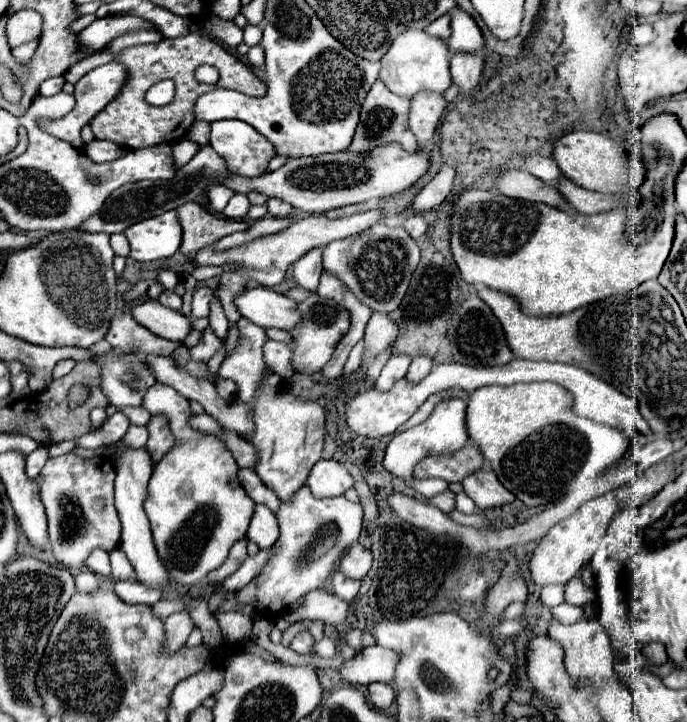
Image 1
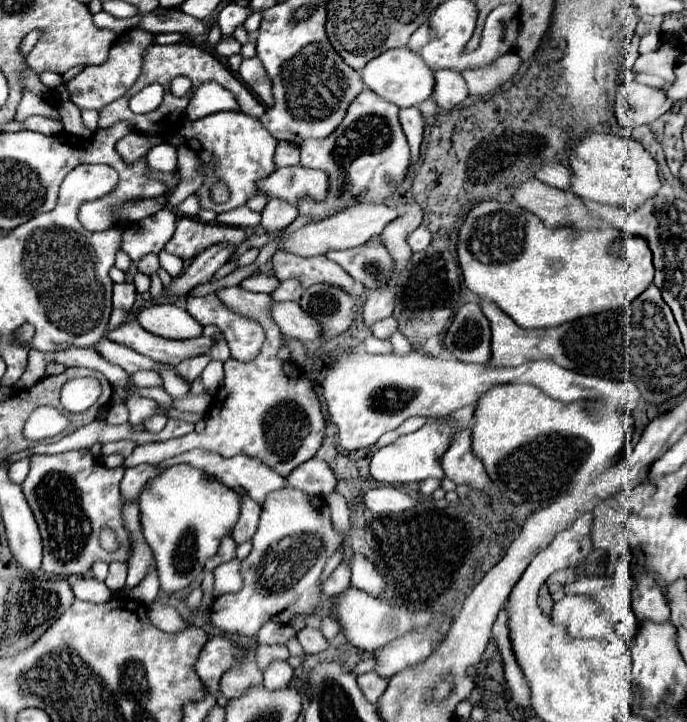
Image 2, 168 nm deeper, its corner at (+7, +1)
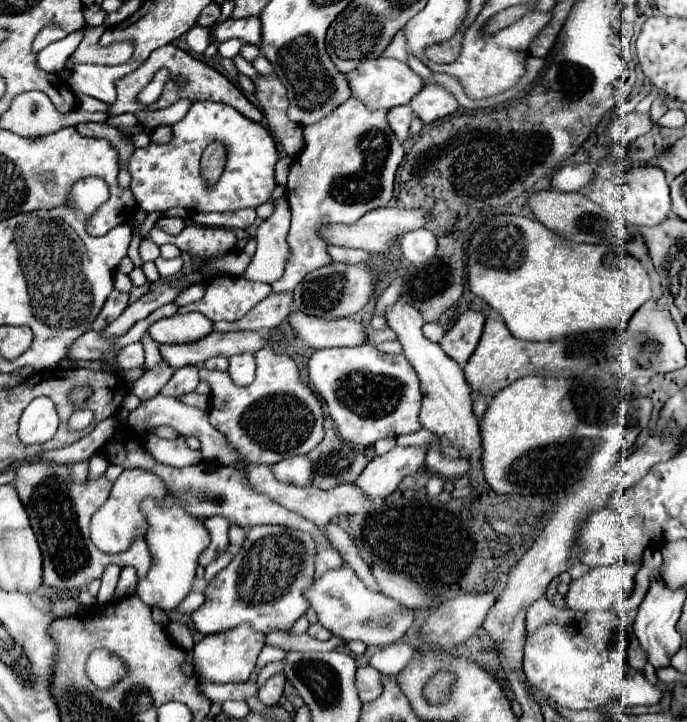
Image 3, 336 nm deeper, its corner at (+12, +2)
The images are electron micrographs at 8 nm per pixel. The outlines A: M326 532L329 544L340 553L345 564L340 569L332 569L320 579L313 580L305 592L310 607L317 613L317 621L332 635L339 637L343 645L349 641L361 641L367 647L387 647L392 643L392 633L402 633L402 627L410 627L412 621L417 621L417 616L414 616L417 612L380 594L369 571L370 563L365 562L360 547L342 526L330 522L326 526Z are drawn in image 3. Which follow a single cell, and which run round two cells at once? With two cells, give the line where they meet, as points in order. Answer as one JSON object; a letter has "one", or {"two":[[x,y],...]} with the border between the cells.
{"A":{"two":[[345,564],[371,590],[378,592]]}}

